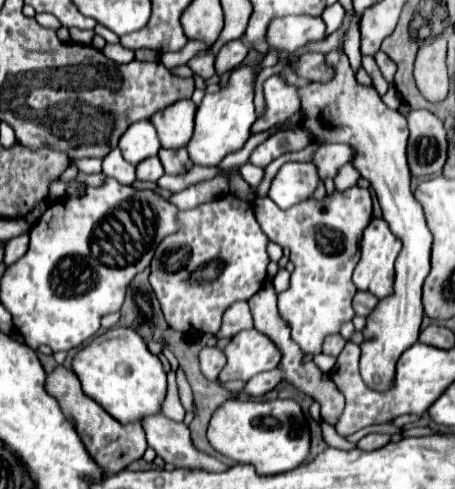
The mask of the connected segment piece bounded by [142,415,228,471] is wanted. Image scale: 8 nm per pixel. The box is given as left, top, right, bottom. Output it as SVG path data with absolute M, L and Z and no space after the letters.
M148 415L142 423L148 445L166 463L188 469L226 471L228 467L218 459L200 453L190 441L190 429L184 423L176 423L164 415Z

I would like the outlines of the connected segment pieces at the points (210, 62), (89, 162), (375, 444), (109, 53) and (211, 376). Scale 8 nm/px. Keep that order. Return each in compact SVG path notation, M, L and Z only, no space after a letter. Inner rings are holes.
M200 55L188 61L188 67L194 71L194 75L202 77L202 79L210 79L214 75L214 55Z
M78 159L78 161L72 161L72 165L76 165L76 169L80 173L100 173L100 165L102 165L102 159Z
M370 433L370 435L366 435L364 439L360 439L356 447L358 447L360 451L374 451L374 449L380 449L380 447L384 447L388 441L390 441L390 435Z
M106 43L106 47L102 49L102 53L104 53L108 59L116 61L116 63L130 63L130 61L134 59L134 51L122 47L120 43L116 43L116 45Z
M204 347L198 355L200 359L200 371L208 381L216 381L220 369L224 367L224 353L216 347Z

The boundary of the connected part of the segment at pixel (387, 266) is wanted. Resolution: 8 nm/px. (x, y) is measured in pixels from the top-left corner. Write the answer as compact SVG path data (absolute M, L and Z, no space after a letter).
M372 219L364 229L362 257L354 269L354 285L358 291L370 291L376 299L392 295L394 261L400 251L400 241L388 229L384 219Z

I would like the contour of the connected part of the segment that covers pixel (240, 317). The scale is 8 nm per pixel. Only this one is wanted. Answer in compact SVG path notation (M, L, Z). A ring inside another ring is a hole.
M238 301L232 307L228 307L228 311L224 311L224 323L222 323L220 331L214 337L216 339L234 337L236 333L240 333L244 329L252 329L252 315L250 315L248 303Z

